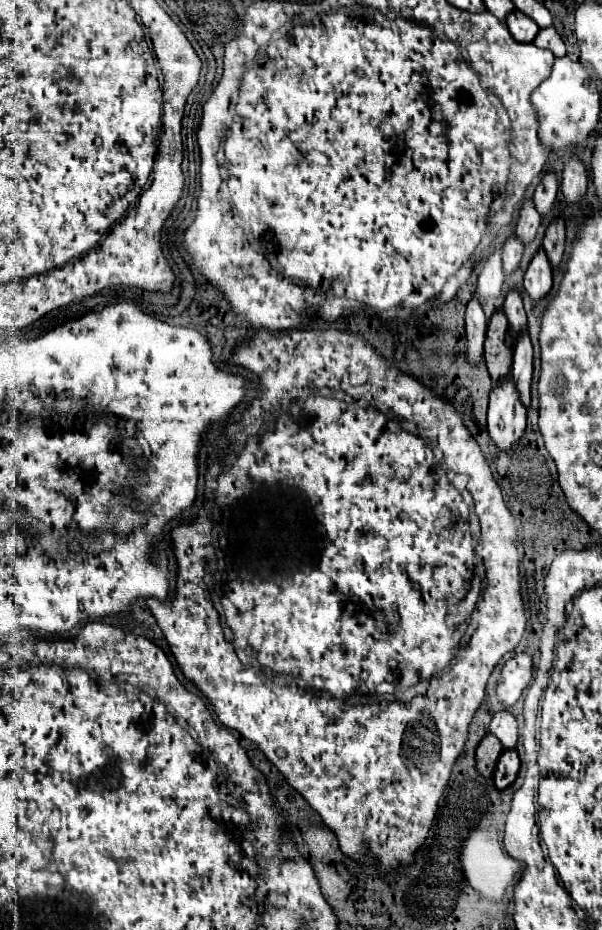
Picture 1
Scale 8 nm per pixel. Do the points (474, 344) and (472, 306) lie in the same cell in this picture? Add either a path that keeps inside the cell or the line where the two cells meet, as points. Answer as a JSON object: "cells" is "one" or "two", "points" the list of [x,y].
{"cells":"one","points":[[480,331]]}

